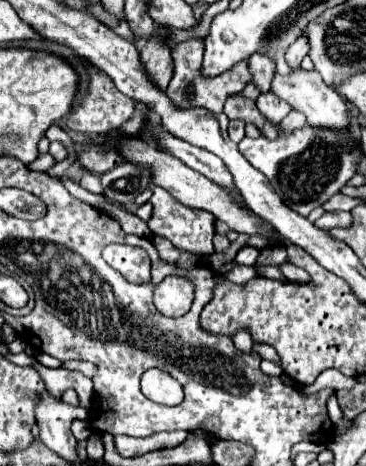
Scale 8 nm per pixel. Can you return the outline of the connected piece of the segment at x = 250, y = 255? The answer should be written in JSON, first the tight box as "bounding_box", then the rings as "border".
{"bounding_box":[233,246,259,266],"border":[[[243,246],[243,248],[237,252],[237,256],[235,256],[235,260],[233,260],[233,262],[253,266],[257,258],[259,258],[259,250],[257,250],[257,248],[253,248],[253,246]]]}

